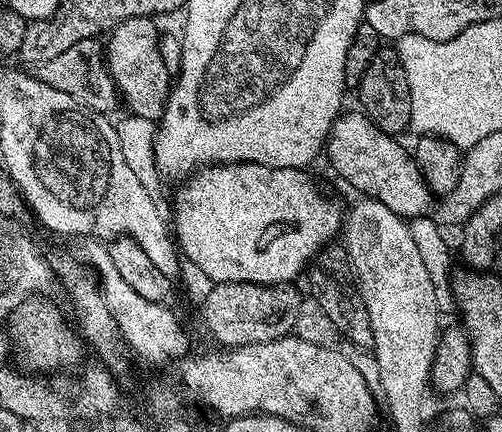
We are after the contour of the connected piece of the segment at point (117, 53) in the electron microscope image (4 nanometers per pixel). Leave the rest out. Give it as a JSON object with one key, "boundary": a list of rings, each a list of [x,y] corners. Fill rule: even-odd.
{"boundary":[[[150,17],[125,19],[116,29],[111,30],[105,41],[107,69],[113,83],[119,89],[122,104],[127,105],[126,112],[133,116],[144,116],[158,122],[163,115],[163,105],[147,105],[147,92],[162,98],[173,84],[172,74],[167,74],[167,65],[163,62],[163,49],[159,46],[159,29]]]}

